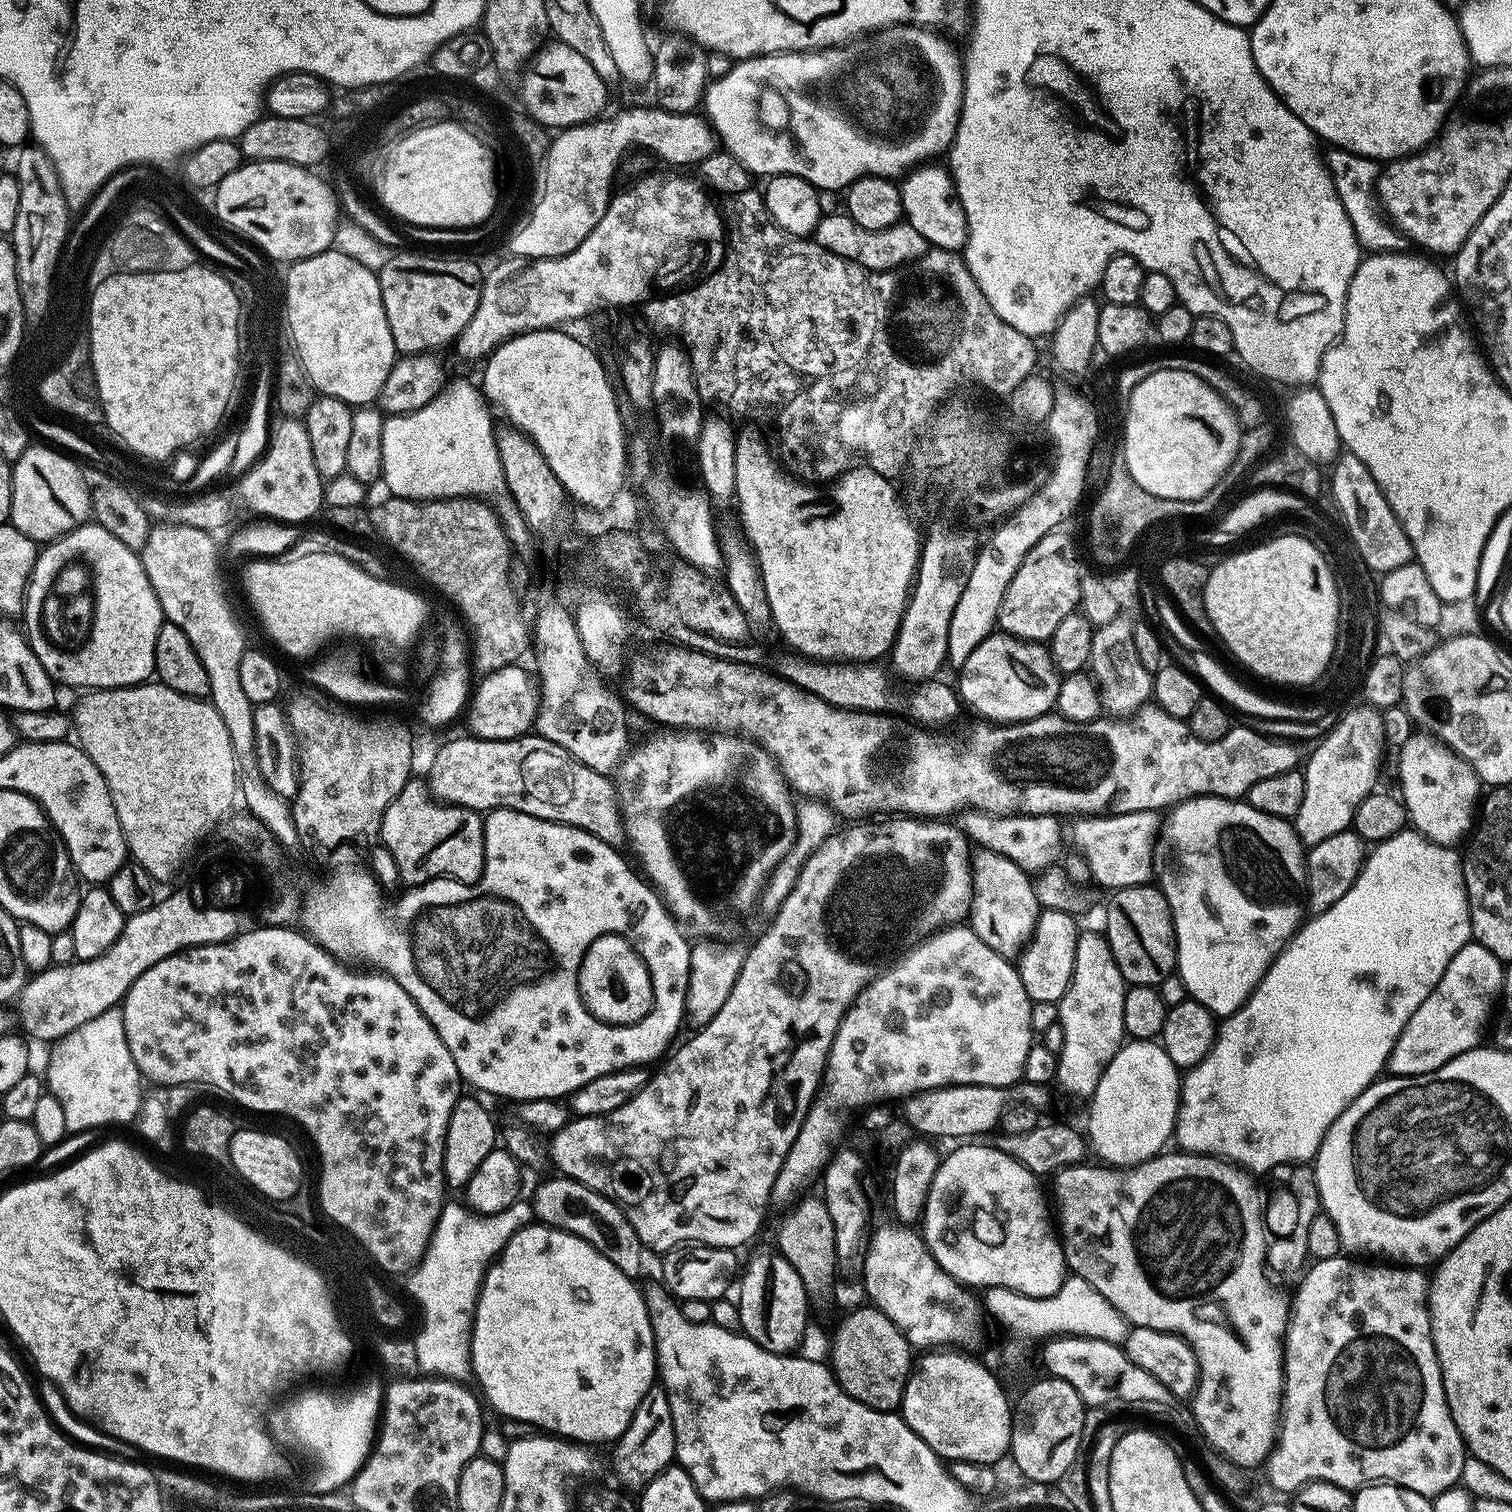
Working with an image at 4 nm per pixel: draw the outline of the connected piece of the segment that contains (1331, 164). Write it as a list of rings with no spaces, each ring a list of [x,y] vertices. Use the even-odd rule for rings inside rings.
[[[1329,147],[1326,165],[1330,178],[1334,182],[1334,190],[1338,190],[1338,198],[1346,210],[1346,218],[1350,218],[1350,226],[1354,226],[1356,240],[1365,253],[1402,252],[1406,248],[1406,236],[1388,218],[1377,191],[1380,181],[1381,165],[1369,156],[1359,156],[1347,152],[1344,148]]]

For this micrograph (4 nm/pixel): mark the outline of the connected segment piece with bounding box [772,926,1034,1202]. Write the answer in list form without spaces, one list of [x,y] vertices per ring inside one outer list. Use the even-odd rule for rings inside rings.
[[[945,926],[923,937],[917,944],[920,945],[917,948],[910,949],[897,964],[890,965],[885,972],[883,969],[876,975],[856,995],[856,999],[848,1007],[848,1012],[838,1026],[832,1049],[828,1055],[828,1067],[822,1084],[823,1094],[817,1095],[808,1108],[806,1118],[798,1130],[798,1138],[794,1138],[794,1146],[790,1146],[790,1154],[786,1154],[786,1162],[782,1166],[782,1170],[778,1170],[778,1178],[772,1187],[773,1201],[788,1199],[788,1201],[791,1201],[793,1197],[803,1191],[802,1186],[812,1175],[819,1175],[827,1168],[828,1161],[831,1160],[832,1153],[838,1144],[836,1139],[840,1136],[840,1116],[828,1105],[828,1100],[836,1108],[858,1108],[857,1110],[860,1110],[865,1106],[879,1105],[881,1102],[887,1101],[888,1096],[902,1098],[914,1092],[919,1092],[921,1088],[945,1088],[951,1084],[977,1084],[978,1086],[998,1086],[999,1088],[1011,1089],[1021,1083],[1026,1066],[1026,1054],[1030,1054],[1034,1043],[1034,1031],[1031,1026],[1033,1002],[1026,994],[1026,986],[1022,986],[1019,967],[1009,957],[990,950],[990,946],[986,946],[986,942],[982,942],[982,938],[978,938],[978,934],[974,934],[971,926]]]

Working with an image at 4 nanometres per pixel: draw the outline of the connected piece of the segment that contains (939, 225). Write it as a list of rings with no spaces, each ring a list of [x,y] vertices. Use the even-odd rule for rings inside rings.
[[[917,166],[911,169],[903,177],[900,184],[900,197],[902,198],[906,222],[910,226],[914,226],[914,230],[918,230],[918,234],[922,234],[922,238],[926,238],[933,248],[945,248],[951,252],[963,249],[968,240],[968,227],[966,226],[966,214],[962,210],[959,198],[956,196],[956,183],[952,181],[952,174],[947,167],[928,167],[932,166]]]

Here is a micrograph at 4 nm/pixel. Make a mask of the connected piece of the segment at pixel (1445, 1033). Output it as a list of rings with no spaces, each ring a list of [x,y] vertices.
[[[1469,941],[1451,959],[1435,990],[1411,1015],[1410,1022],[1403,1028],[1394,1050],[1388,1056],[1387,1071],[1402,1077],[1433,1073],[1458,1054],[1477,1047],[1481,1041],[1480,1033],[1487,1022],[1489,1025],[1494,997],[1497,999],[1503,991],[1504,969],[1503,961],[1490,950],[1476,941]]]

